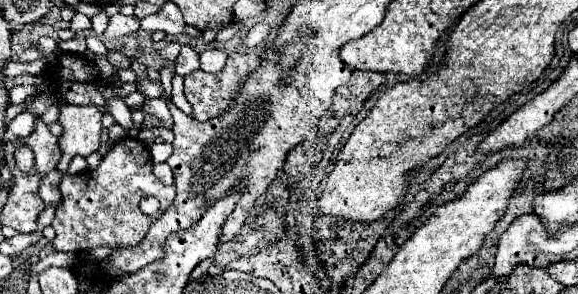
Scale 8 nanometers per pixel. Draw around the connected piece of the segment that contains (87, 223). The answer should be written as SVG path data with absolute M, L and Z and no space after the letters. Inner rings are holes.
M125 138L115 144L107 156L103 156L101 164L93 172L83 172L77 176L63 174L61 202L57 204L55 218L51 222L55 230L55 240L51 246L63 252L83 252L93 246L107 248L129 248L137 246L151 224L175 202L175 186L163 186L153 178L153 160L147 146L135 138ZM147 196L153 196L161 202L161 208L155 216L147 216L141 212L139 202Z

